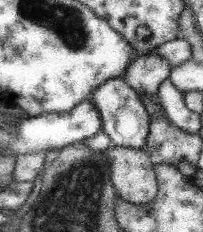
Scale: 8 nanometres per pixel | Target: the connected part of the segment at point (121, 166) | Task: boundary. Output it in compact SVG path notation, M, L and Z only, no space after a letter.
M110 146L103 150L112 167L112 184L119 198L137 205L148 204L159 193L155 164L144 149Z

